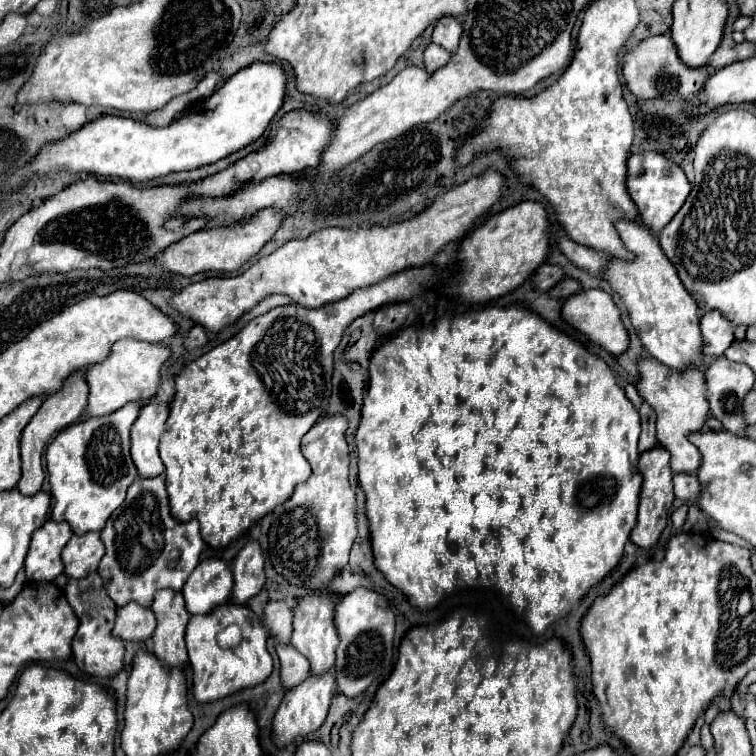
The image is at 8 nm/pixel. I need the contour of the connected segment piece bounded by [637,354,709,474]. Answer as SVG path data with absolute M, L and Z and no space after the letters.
M643 354L643 358L639 360L639 374L641 382L637 384L637 390L657 414L657 440L671 452L671 470L677 474L695 474L701 466L701 452L689 440L689 434L699 432L705 426L709 414L709 402L705 396L705 376L699 370L675 374L647 354Z

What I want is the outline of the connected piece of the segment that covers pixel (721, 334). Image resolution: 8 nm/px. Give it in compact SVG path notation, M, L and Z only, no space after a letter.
M707 310L701 318L701 338L703 338L703 354L721 356L727 346L735 340L733 336L735 324L729 318L723 318L719 310Z

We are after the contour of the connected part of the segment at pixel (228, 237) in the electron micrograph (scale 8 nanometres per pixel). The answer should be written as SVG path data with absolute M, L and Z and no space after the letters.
M261 210L249 222L241 222L241 226L203 228L167 246L167 250L159 252L159 256L153 256L149 262L169 274L179 274L179 276L193 276L193 274L207 272L207 270L233 272L241 268L249 258L253 258L267 240L271 240L281 220L283 220L283 214L275 214L273 210Z

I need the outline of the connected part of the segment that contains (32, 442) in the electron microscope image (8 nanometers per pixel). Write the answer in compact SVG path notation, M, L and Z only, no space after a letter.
M79 370L63 382L61 390L47 396L47 400L43 402L39 412L33 416L29 426L23 430L23 436L21 436L21 470L23 470L23 478L17 484L17 488L23 494L35 494L35 492L41 490L41 484L43 484L43 478L45 478L43 464L41 464L41 454L43 454L47 442L53 438L53 434L57 434L61 428L67 428L69 424L73 424L83 414L83 408L87 404L87 394L89 394L89 388L87 388L87 382L83 378L83 370Z

